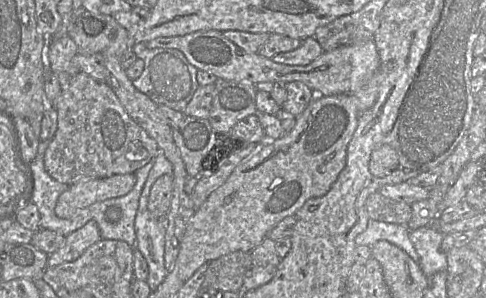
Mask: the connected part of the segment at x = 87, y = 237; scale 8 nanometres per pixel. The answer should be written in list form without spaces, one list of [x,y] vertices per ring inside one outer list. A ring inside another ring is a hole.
[[[90,220],[83,227],[65,237],[62,246],[49,255],[47,266],[55,267],[63,263],[73,262],[77,260],[87,248],[101,239],[97,223],[94,220]]]

